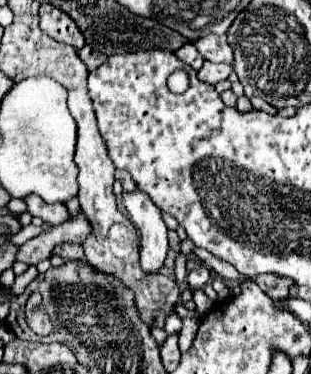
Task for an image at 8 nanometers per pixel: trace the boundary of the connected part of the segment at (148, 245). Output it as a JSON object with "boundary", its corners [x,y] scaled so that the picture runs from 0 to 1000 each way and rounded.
{"boundary":[[[395,513],[395,545],[453,626],[453,717],[466,727],[505,727],[537,679],[537,604],[518,583],[518,556],[460,513]]]}

